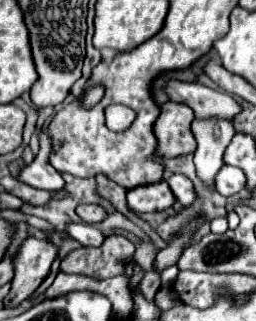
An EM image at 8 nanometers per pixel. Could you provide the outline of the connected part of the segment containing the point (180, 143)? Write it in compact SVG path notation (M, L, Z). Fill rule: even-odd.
M166 101L160 105L160 115L154 123L156 135L156 157L158 159L172 159L186 153L194 153L196 141L190 131L190 123L194 119L194 111L176 101Z

